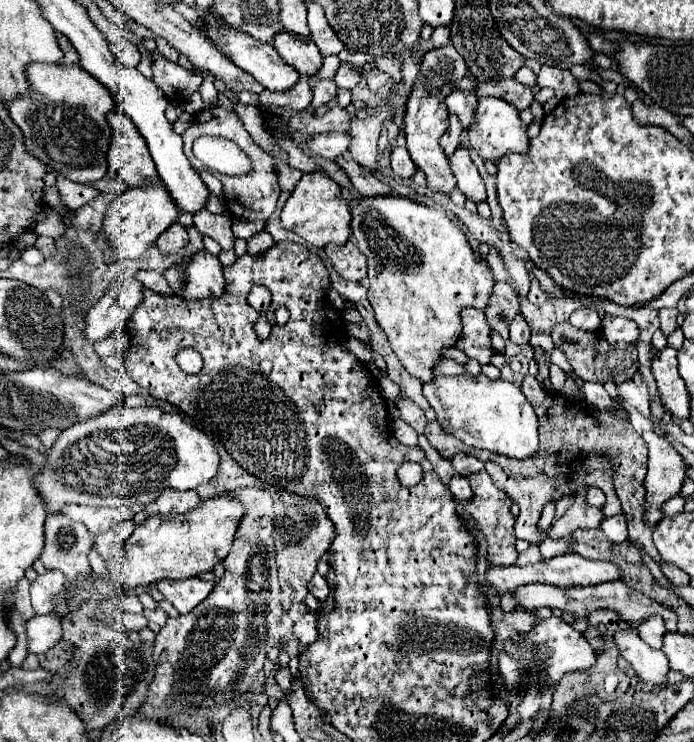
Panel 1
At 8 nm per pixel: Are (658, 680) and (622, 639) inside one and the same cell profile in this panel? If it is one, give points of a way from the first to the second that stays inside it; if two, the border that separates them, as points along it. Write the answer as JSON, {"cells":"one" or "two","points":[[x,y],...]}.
{"cells":"one","points":[[647,658]]}

